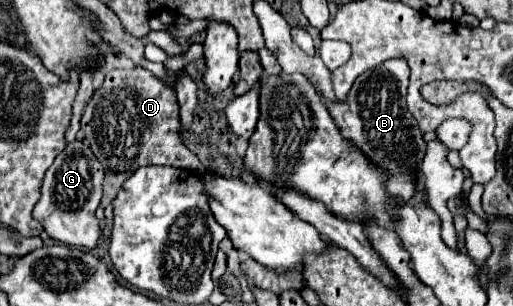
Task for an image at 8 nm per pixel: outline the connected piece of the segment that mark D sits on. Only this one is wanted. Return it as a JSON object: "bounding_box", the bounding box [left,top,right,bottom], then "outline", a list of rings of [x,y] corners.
{"bounding_box":[81,67,203,207],"outline":[[[143,67],[133,69],[111,69],[105,75],[103,85],[93,93],[85,105],[81,117],[81,131],[91,145],[105,169],[103,199],[101,205],[107,207],[115,193],[121,189],[123,181],[135,173],[135,169],[145,165],[171,165],[179,169],[191,169],[193,173],[203,173],[203,165],[197,155],[193,155],[177,135],[179,129],[179,105],[175,89],[163,85]]]}

